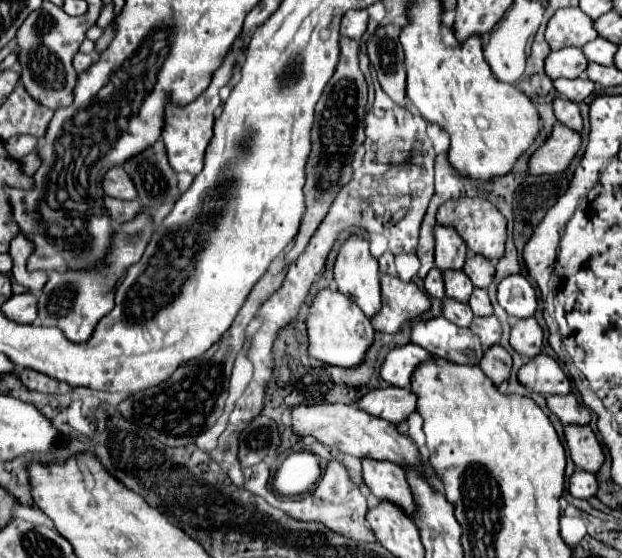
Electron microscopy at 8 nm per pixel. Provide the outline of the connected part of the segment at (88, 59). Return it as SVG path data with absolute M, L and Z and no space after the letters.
M77 53L77 55L75 55L75 59L73 59L73 67L75 67L77 75L79 75L79 73L83 73L83 71L87 71L87 69L91 67L91 63L93 63L93 55Z

